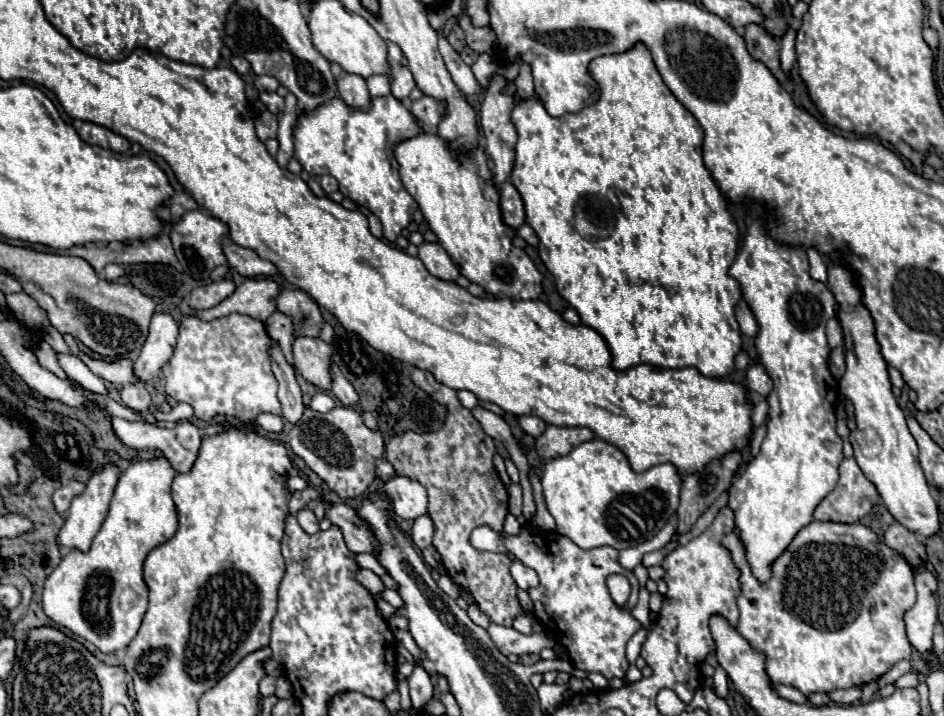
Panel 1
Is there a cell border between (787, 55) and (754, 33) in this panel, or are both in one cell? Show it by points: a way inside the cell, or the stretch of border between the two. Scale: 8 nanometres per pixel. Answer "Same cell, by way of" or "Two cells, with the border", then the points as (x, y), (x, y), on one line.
Two cells, with the border (778, 40), (781, 44), (781, 48), (779, 51), (780, 66), (782, 67), (782, 70), (787, 75), (790, 76)

